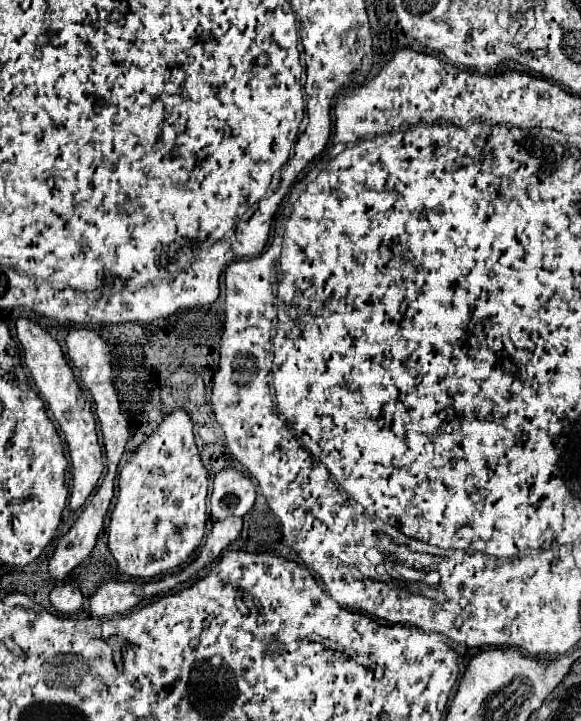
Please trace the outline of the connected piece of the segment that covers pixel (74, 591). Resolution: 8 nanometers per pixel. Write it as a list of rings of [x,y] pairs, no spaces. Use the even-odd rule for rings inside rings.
[[[64,583],[64,585],[58,585],[58,587],[52,589],[50,601],[52,601],[52,607],[58,613],[72,615],[72,613],[78,613],[82,609],[84,597],[82,597],[82,593],[80,593],[80,589],[76,585]]]

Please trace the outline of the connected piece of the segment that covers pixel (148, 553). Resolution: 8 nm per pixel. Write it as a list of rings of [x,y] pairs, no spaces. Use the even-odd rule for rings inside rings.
[[[184,409],[170,413],[162,425],[148,437],[132,459],[124,465],[118,479],[118,501],[110,517],[108,549],[118,561],[118,569],[136,579],[170,575],[186,565],[198,549],[207,522],[208,473],[200,461],[192,421]]]

